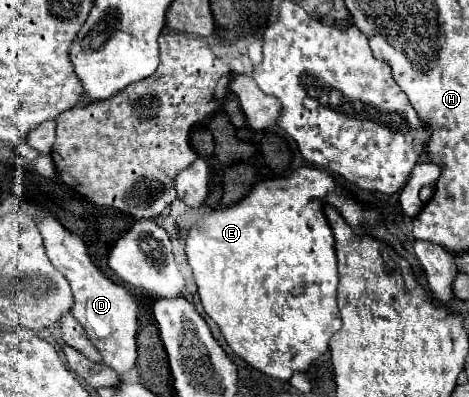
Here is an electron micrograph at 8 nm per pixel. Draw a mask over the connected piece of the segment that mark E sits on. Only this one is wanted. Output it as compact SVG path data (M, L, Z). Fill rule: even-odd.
M303 166L303 168L297 168L291 176L267 178L267 180L257 182L249 190L249 194L243 200L239 200L237 204L233 204L233 206L207 210L205 216L187 234L185 252L187 252L189 266L193 268L193 276L195 276L197 288L199 288L199 298L201 298L201 304L203 304L205 312L219 324L221 334L225 336L227 344L231 346L231 350L237 356L241 356L253 368L257 368L257 370L261 370L267 376L277 378L277 380L289 380L293 376L293 372L305 372L311 366L311 362L315 362L319 356L323 356L327 352L331 336L341 328L341 316L339 316L339 308L337 308L337 256L335 256L335 238L333 238L333 230L329 226L329 220L325 216L325 208L327 206L337 208L347 222L355 222L355 232L369 234L371 228L375 228L377 222L381 220L381 212L377 208L369 208L369 206L357 202L345 188L341 188L339 184L335 184L335 178L327 170Z

